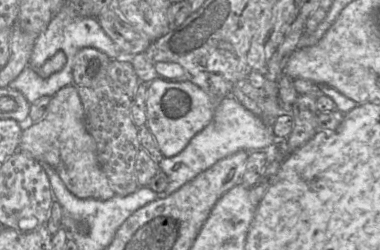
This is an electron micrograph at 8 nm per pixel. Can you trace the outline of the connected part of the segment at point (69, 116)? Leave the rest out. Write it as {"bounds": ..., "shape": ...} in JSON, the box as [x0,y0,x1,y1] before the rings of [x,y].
{"bounds":[19,86,115,200],"shape":[[[77,86],[61,88],[52,96],[44,118],[23,130],[19,149],[38,162],[52,166],[67,189],[77,198],[109,200],[115,193],[100,168],[96,157],[96,144],[87,132],[84,111]]]}

